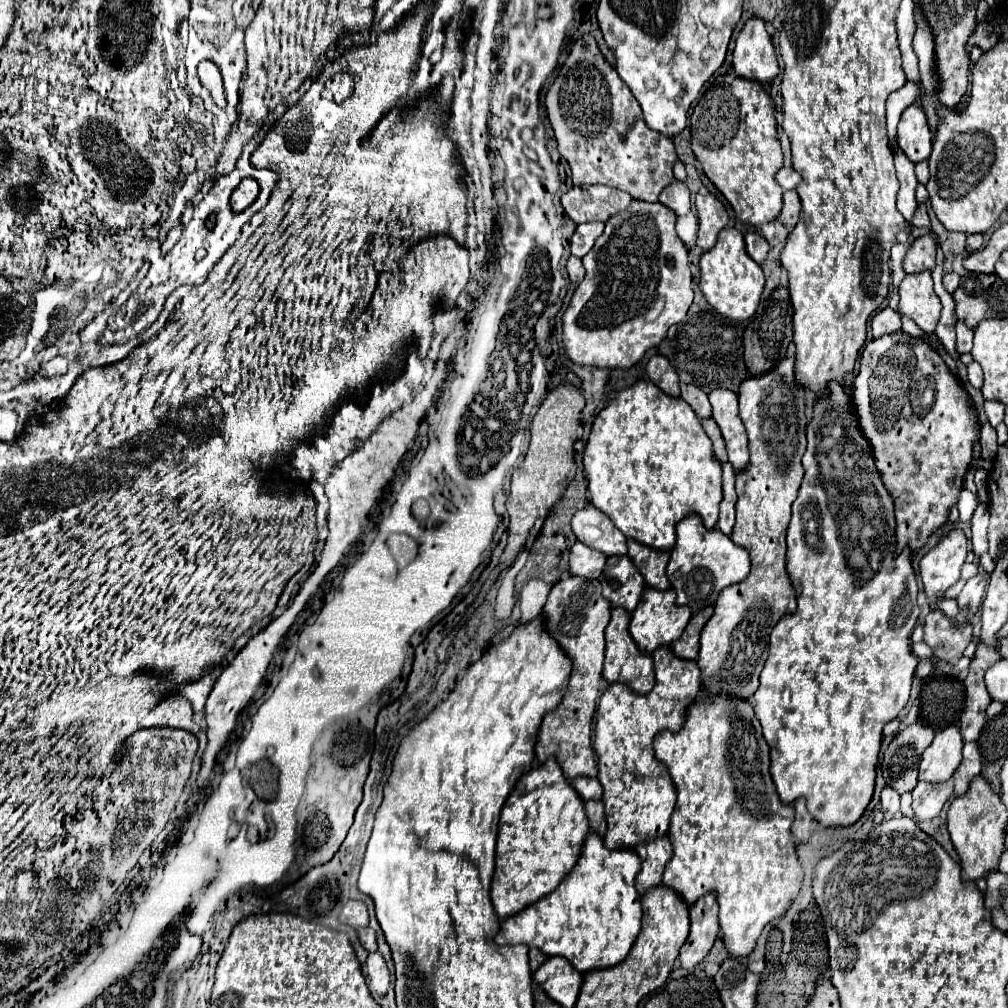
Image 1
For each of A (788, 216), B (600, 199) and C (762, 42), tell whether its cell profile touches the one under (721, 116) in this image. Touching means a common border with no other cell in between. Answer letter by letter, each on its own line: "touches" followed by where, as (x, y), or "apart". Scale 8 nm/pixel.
A: touches (782, 202)
B: apart
C: touches (750, 79)

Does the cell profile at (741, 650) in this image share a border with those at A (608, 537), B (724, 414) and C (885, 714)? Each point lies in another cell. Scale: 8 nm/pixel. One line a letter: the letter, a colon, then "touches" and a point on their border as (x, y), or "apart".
A: apart
B: touches (746, 433)
C: touches (786, 564)

